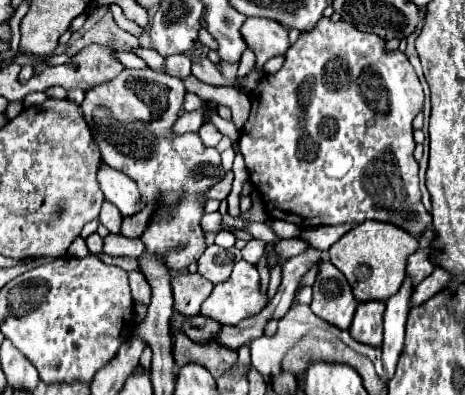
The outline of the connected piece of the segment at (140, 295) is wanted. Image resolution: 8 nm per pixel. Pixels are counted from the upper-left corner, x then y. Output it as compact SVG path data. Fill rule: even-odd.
M128 272L128 278L130 278L130 290L132 290L134 302L148 306L150 298L152 298L152 290L150 290L150 284L146 282L146 278L140 272Z

